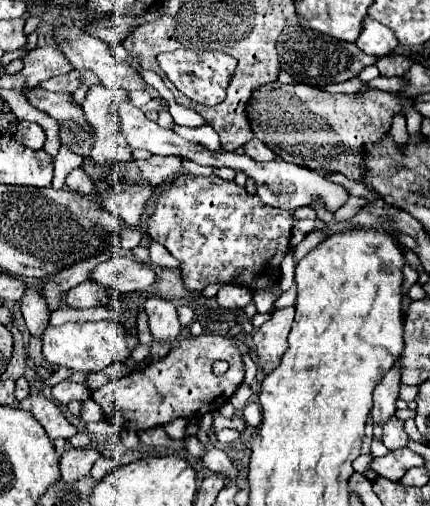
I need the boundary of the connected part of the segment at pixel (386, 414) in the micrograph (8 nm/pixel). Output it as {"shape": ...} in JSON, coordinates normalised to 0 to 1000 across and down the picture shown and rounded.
{"shape":[[[921,711],[921,723],[912,731],[902,731],[902,739],[893,743],[893,755],[884,755],[884,763],[874,763],[870,771],[870,806],[865,806],[865,830],[870,834],[898,834],[916,814],[921,814],[921,787],[926,787],[926,767],[930,767],[930,711]]]}

